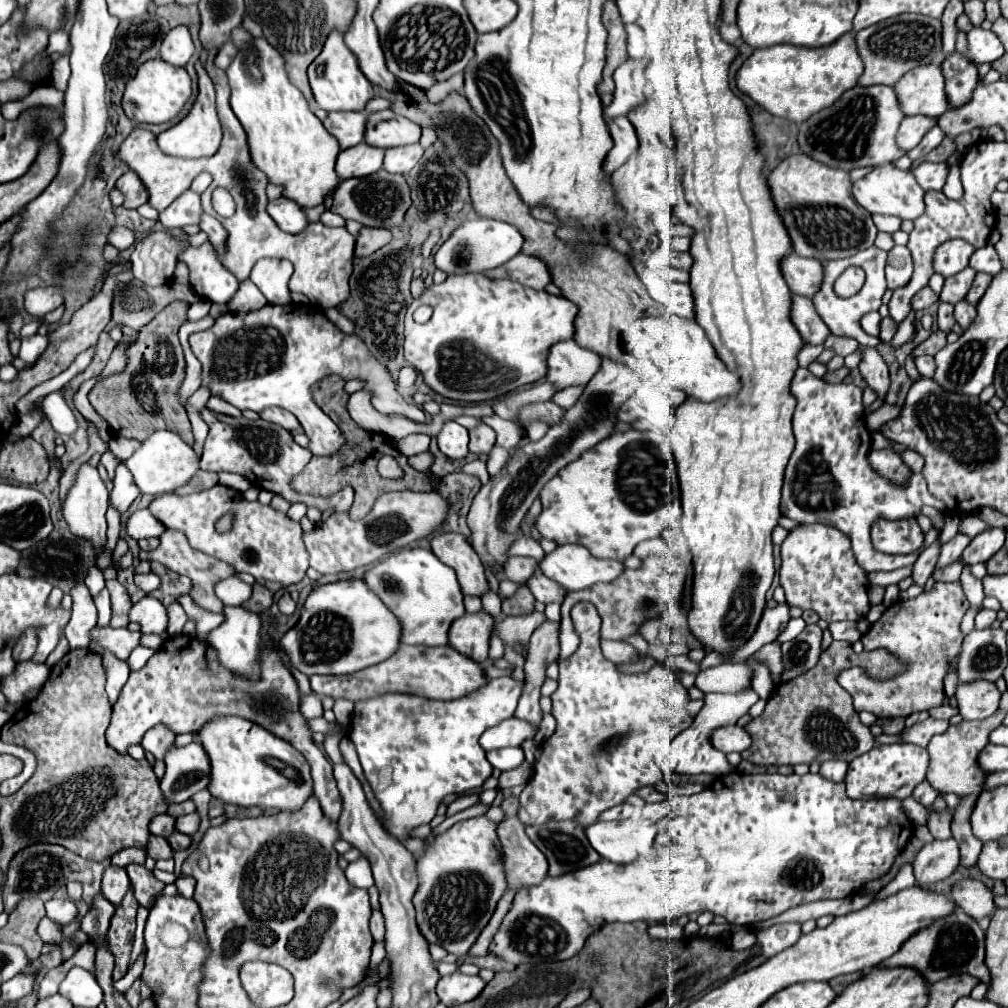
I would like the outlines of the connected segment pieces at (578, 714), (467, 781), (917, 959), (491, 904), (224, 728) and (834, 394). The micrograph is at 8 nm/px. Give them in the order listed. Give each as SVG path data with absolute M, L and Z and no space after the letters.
M579 602L573 606L571 618L581 644L571 658L559 660L559 688L551 694L551 714L557 720L557 730L549 740L545 740L543 754L533 766L533 776L519 796L519 818L525 826L541 826L551 820L575 820L583 828L595 824L603 810L625 802L627 796L631 796L641 786L657 784L663 780L663 772L655 764L653 754L653 750L657 750L657 740L673 740L691 722L691 716L683 708L673 708L667 702L665 692L676 689L677 677L688 690L695 683L694 674L681 671L675 666L665 668L661 664L655 664L649 672L623 674L601 652L601 618L595 606Z
M499 676L491 680L491 686L483 686L483 690L479 690L479 700L443 702L415 694L387 692L355 702L349 738L357 748L365 778L371 784L375 798L387 814L387 828L391 830L391 834L395 834L403 842L411 828L429 824L433 820L443 796L463 794L467 790L483 786L483 782L493 774L493 766L479 744L479 736L487 728L513 716L523 688L525 680Z
M955 910L949 916L933 920L927 928L921 928L915 932L903 946L887 960L879 964L879 968L895 968L895 966L907 966L917 970L927 984L933 984L941 980L943 976L953 976L967 972L979 980L987 980L987 966L985 966L985 932L981 926L963 910Z
M485 816L457 822L417 858L419 886L413 898L417 926L429 944L437 942L455 956L467 954L507 890L495 828L497 824Z
M237 716L215 718L215 722L209 722L197 738L211 758L209 792L217 800L245 808L259 806L265 810L295 812L313 796L313 778L305 756L263 726Z
M799 368L791 382L791 392L797 398L797 408L793 416L793 434L795 434L795 452L791 454L791 460L785 470L785 484L783 484L783 496L781 496L781 514L799 522L799 524L831 524L839 528L843 534L851 538L853 554L857 564L867 572L877 570L897 570L897 556L895 554L881 554L875 552L869 530L873 522L885 518L885 520L903 520L917 516L923 506L932 506L941 513L945 513L945 504L936 498L931 498L927 490L927 482L923 474L911 474L909 482L903 486L897 486L889 478L883 478L877 470L871 468L867 454L869 454L869 430L865 424L865 412L863 412L863 390L855 384L829 384L817 376L813 376L809 370Z

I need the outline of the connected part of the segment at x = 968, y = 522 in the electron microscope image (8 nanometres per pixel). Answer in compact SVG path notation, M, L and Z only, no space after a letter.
M969 515L962 518L959 525L959 532L970 538L974 538L977 534L985 531L988 526L986 523L975 515Z

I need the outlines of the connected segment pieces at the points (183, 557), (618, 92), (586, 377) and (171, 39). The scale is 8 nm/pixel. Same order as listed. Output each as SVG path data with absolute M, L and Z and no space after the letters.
M167 528L167 530L161 534L161 544L159 544L159 548L149 553L141 550L139 558L141 561L157 560L157 562L165 564L169 570L189 576L191 582L195 584L195 588L189 592L191 598L193 598L193 602L195 602L199 608L203 608L203 610L223 614L223 602L219 602L219 598L215 598L213 586L215 586L215 582L233 576L235 570L233 570L231 566L225 566L225 562L219 562L219 560L215 560L215 558L211 558L211 556L207 556L207 554L203 554L203 552L191 548L189 542L187 542L187 538L185 538L179 530L171 530L171 528Z
M631 58L623 64L623 68L619 66L619 70L615 72L617 88L613 92L613 102L603 110L607 122L617 116L629 116L631 110L639 108L645 102L643 70L645 70L645 62L635 62Z
M573 338L557 342L549 350L547 380L555 382L557 390L587 384L597 370L599 356L593 350L579 346Z
M187 26L173 28L161 46L161 58L173 66L185 66L195 52L195 44L191 40L191 32Z

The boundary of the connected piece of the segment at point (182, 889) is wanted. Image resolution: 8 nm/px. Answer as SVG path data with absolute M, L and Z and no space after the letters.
M180 876L175 881L178 891L186 898L192 898L196 881L191 876Z

